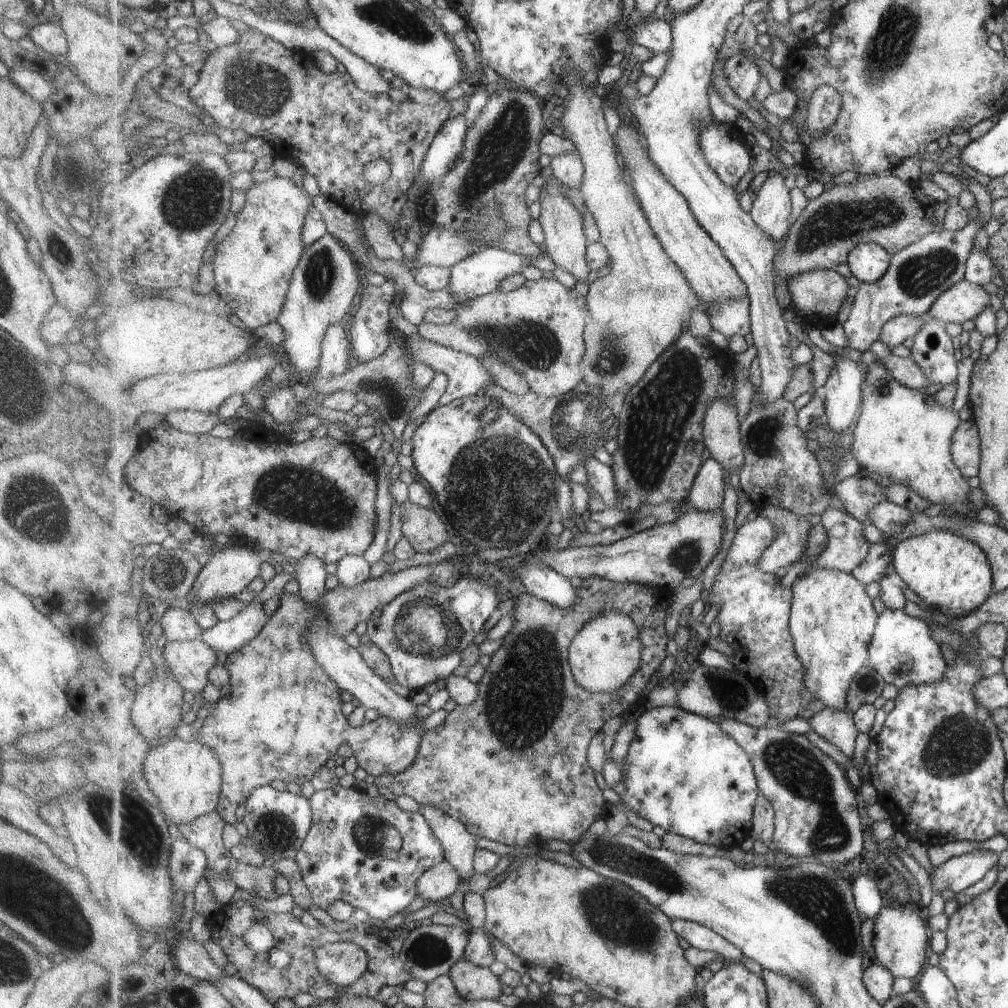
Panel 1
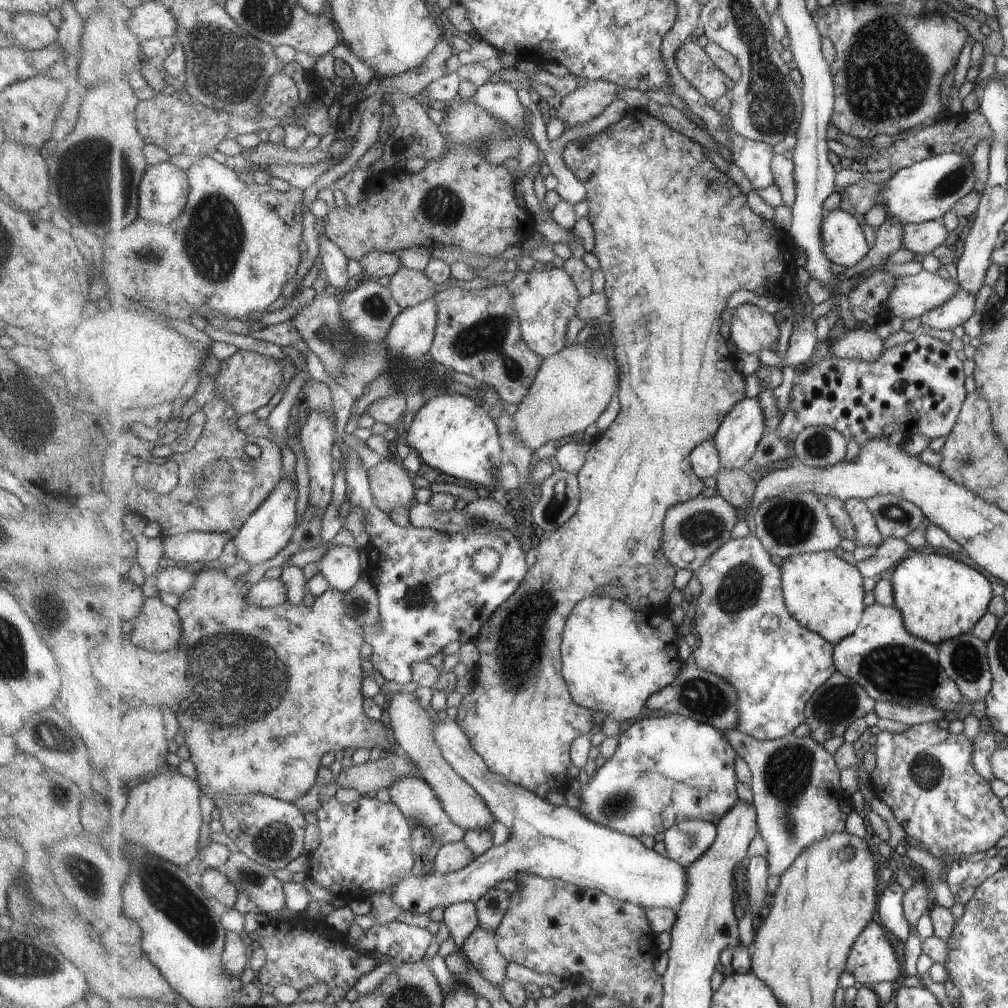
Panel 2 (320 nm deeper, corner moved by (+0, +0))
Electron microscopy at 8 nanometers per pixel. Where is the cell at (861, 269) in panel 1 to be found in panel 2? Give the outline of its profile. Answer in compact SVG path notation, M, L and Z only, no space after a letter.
M837 207L823 220L823 246L825 254L845 269L859 264L870 252L861 224Z

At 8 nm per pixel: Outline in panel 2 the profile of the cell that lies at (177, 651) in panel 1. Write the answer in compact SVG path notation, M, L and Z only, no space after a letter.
M147 598L141 614L123 630L138 648L149 652L168 652L183 638L179 612L161 598Z

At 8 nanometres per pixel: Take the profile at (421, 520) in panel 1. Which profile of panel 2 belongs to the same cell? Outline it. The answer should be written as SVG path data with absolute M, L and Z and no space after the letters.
M394 457L381 462L368 472L373 498L377 506L391 514L395 508L411 510L416 486L413 475Z

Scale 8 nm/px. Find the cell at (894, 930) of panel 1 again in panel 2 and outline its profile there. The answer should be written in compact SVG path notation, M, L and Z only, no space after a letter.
M873 921L865 928L853 946L847 971L861 986L886 981L899 984L897 978L901 974L901 964L883 924Z

